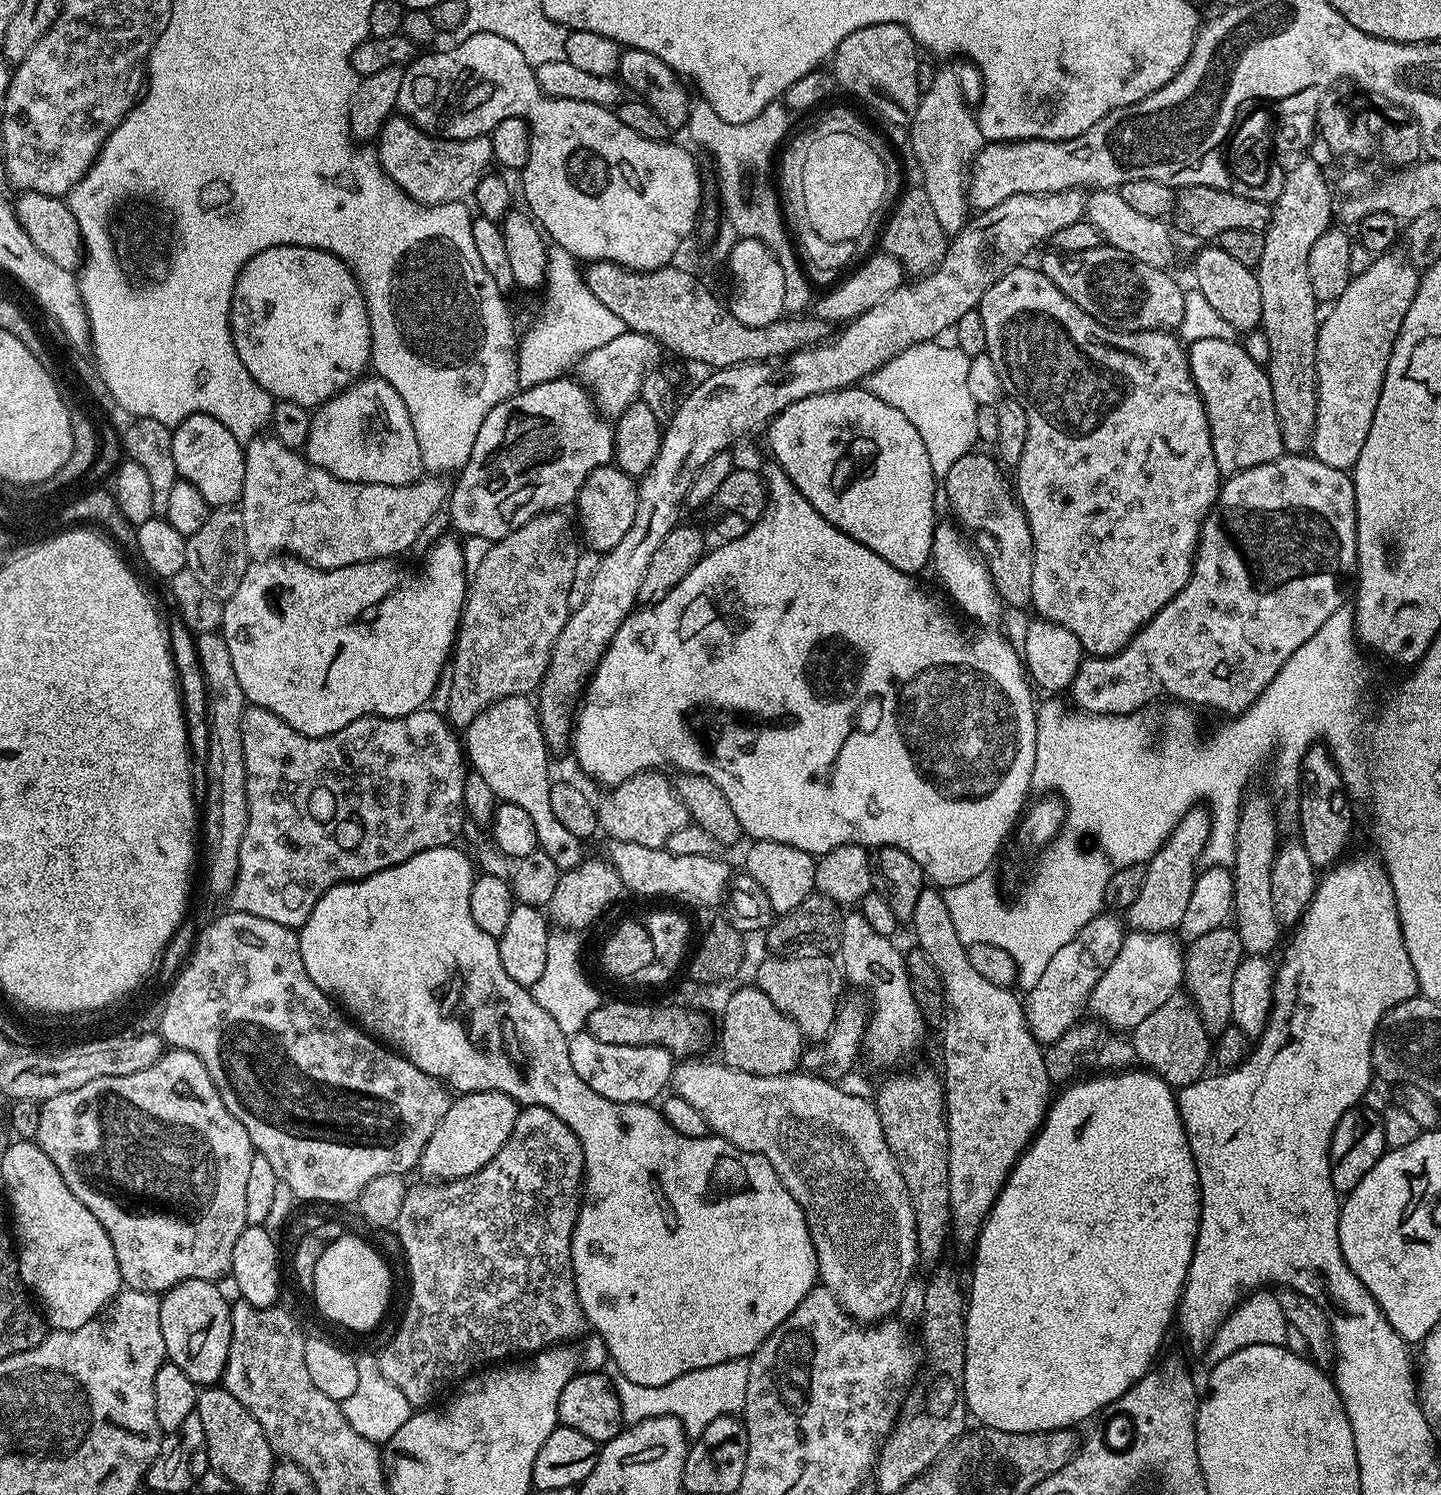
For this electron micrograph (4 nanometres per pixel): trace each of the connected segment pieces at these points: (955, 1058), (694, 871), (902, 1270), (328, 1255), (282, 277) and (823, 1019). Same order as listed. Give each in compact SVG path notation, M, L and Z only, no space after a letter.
M926 886L918 894L910 925L916 931L919 951L934 962L944 987L944 1110L948 1121L948 1157L950 1158L950 1206L954 1240L960 1244L975 1245L980 1225L990 1214L998 1194L1008 1183L1008 1176L1018 1162L1048 1114L1048 1105L1054 1096L1050 1074L1046 1074L1044 1048L1028 1028L1025 1005L1013 989L996 986L982 978L968 957L968 949L954 930L950 910L946 907L943 891Z
M609 839L606 858L618 870L625 889L636 896L677 896L696 904L716 904L725 899L734 875L720 856L674 854L667 847L638 846L638 842Z
M684 1058L673 1067L671 1091L677 1096L686 1098L686 1102L690 1102L690 1106L694 1106L694 1110L698 1110L698 1114L702 1114L702 1118L706 1118L709 1129L715 1135L722 1137L726 1142L730 1142L735 1148L740 1148L743 1152L753 1152L762 1158L766 1158L766 1162L770 1162L770 1166L774 1166L774 1174L778 1174L778 1178L782 1182L782 1186L786 1186L786 1190L790 1190L790 1194L794 1198L794 1202L798 1202L798 1206L802 1206L802 1214L806 1218L806 1226L810 1230L810 1238L814 1242L814 1250L816 1251L816 1270L818 1280L825 1288L829 1288L836 1296L836 1301L843 1304L845 1312L857 1322L879 1322L887 1320L897 1311L899 1303L902 1300L902 1292L904 1291L909 1279L914 1276L916 1264L918 1265L918 1257L916 1254L916 1227L914 1226L914 1206L910 1206L910 1194L906 1190L906 1182L902 1182L902 1174L898 1170L898 1162L894 1158L894 1154L890 1150L890 1146L886 1146L886 1134L882 1134L882 1122L878 1118L878 1110L875 1103L871 1099L863 1100L862 1098L853 1098L851 1094L845 1094L841 1090L839 1083L831 1080L825 1080L823 1076L815 1075L807 1070L797 1070L795 1072L787 1072L781 1076L763 1076L762 1074L746 1074L746 1070L738 1070L730 1067L729 1064L723 1062L715 1062L716 1064L703 1064L698 1058Z
M343 1234L326 1246L318 1258L310 1296L316 1299L317 1310L326 1319L352 1332L368 1332L383 1318L391 1292L392 1276L387 1262L362 1237Z
M283 244L282 246L270 246L266 250L254 254L254 258L250 258L250 262L246 262L246 266L236 279L236 285L232 291L232 309L228 315L228 323L232 326L232 341L238 350L238 358L242 358L242 366L246 366L246 370L250 370L250 378L254 378L254 382L258 382L258 386L262 386L262 390L266 390L276 400L298 402L309 410L324 404L330 397L337 396L341 390L365 375L372 359L370 318L360 284L354 278L352 271L338 257L317 248Z
M821 954L818 956L774 956L769 955L768 959L762 963L759 967L757 978L755 980L755 987L762 990L762 994L766 994L766 998L770 998L770 1002L774 1002L774 1006L778 1006L778 1010L782 1010L782 1014L789 1016L794 1023L798 1026L798 1030L803 1034L805 1041L808 1042L819 1042L825 1040L830 1034L832 1029L832 1023L836 1021L836 1009L840 1007L842 1003L842 997L845 995L844 988L846 989L846 981L842 975L842 969L835 959L831 955Z

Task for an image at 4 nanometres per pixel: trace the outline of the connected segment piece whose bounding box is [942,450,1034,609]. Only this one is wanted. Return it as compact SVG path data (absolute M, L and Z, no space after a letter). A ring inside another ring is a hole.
M973 450L958 458L954 466L950 466L950 474L942 481L942 492L948 495L952 503L952 512L957 516L965 529L976 528L980 524L980 512L996 512L1000 516L988 516L984 524L988 527L988 552L986 559L992 575L994 586L998 590L1001 601L1012 608L1028 608L1032 603L1030 581L1034 579L1034 558L1032 557L1032 531L1028 525L1028 517L1020 507L1017 497L1009 494L1004 504L996 496L1004 492L1004 476L1001 465L991 455L983 456L980 450Z

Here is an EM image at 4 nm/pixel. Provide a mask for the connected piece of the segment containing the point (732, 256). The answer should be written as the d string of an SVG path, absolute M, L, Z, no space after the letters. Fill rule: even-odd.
M737 239L733 249L730 250L726 265L732 275L732 289L726 295L728 308L742 322L751 328L772 324L785 315L782 304L785 281L782 270L774 254L760 240Z

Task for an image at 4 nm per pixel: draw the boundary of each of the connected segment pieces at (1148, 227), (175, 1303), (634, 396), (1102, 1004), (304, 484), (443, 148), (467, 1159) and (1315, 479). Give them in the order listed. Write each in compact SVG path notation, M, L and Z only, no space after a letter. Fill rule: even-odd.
M1096 190L1091 193L1086 200L1086 218L1095 228L1104 235L1104 244L1109 248L1117 248L1134 258L1138 262L1146 262L1146 266L1155 268L1171 269L1172 259L1176 256L1176 248L1172 245L1172 236L1168 233L1167 223L1164 220L1151 220L1146 218L1146 214L1138 214L1126 201L1124 201L1119 191L1116 190Z
M187 1280L178 1282L160 1296L162 1342L166 1342L166 1357L198 1386L219 1385L230 1354L232 1309L230 1300L216 1287L211 1280Z
M626 331L604 346L581 356L574 371L580 383L588 389L597 409L605 417L615 418L621 416L634 401L641 399L643 392L640 391L646 388L648 371L659 362L660 354L661 344L654 337Z
M1129 931L1122 942L1122 950L1118 950L1118 958L1114 958L1102 978L1098 978L1098 986L1094 986L1092 997L1088 1000L1090 1012L1096 1015L1093 1017L1113 1030L1136 1028L1138 1022L1142 1022L1142 1018L1147 1018L1149 1014L1154 1014L1154 1010L1158 1010L1158 1006L1162 1006L1166 998L1181 991L1184 983L1184 954L1181 941L1172 932Z
M261 434L247 441L244 461L246 482L238 507L248 528L246 546L256 558L287 554L305 560L313 568L345 568L367 560L396 558L401 555L399 552L419 541L423 528L441 515L440 507L446 504L446 484L444 488L439 475L428 474L406 486L350 482L315 468L299 451L282 446L272 434Z
M393 114L388 118L375 141L374 151L380 169L418 204L467 201L475 193L480 179L489 175L491 168L488 167L494 164L492 141L487 135L446 140L422 131L403 114Z
M466 1092L457 1095L446 1110L446 1118L438 1122L438 1130L426 1142L420 1155L418 1172L432 1182L460 1180L474 1174L502 1150L514 1130L518 1105L514 1098L501 1092Z
M1285 454L1274 462L1266 462L1262 466L1250 466L1250 470L1236 472L1221 483L1216 505L1208 513L1204 525L1200 527L1200 541L1196 547L1196 560L1192 563L1192 573L1182 586L1182 590L1150 622L1146 622L1134 633L1128 645L1112 656L1094 656L1081 662L1078 674L1070 689L1070 697L1081 712L1102 712L1113 716L1126 716L1144 710L1151 700L1156 700L1165 692L1173 696L1173 701L1184 706L1213 708L1216 712L1225 712L1225 717L1235 718L1257 700L1266 690L1266 686L1275 678L1278 670L1302 646L1302 642L1310 642L1318 630L1322 630L1322 622L1334 614L1334 610L1345 607L1344 587L1349 587L1356 571L1356 499L1354 498L1354 482L1345 469L1326 466L1326 462L1318 462L1311 454Z

